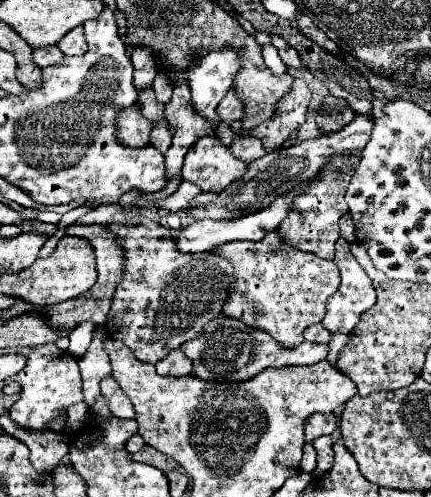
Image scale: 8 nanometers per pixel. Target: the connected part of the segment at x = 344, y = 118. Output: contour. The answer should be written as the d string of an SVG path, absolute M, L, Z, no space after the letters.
M328 95L318 109L316 123L324 133L336 133L344 129L354 117L356 113L348 107L348 103L344 103L344 99Z

